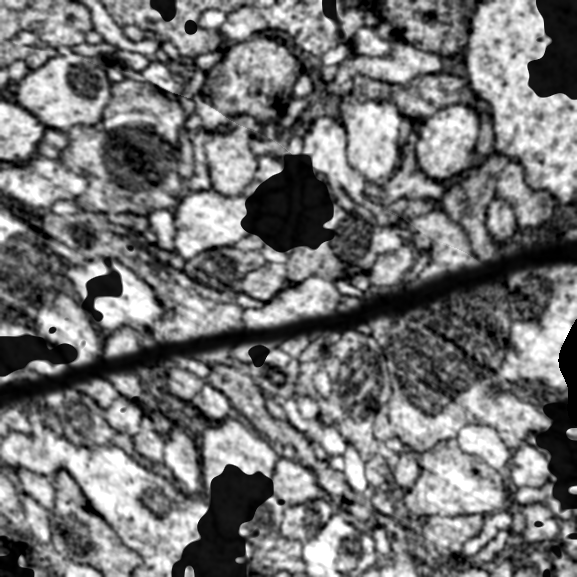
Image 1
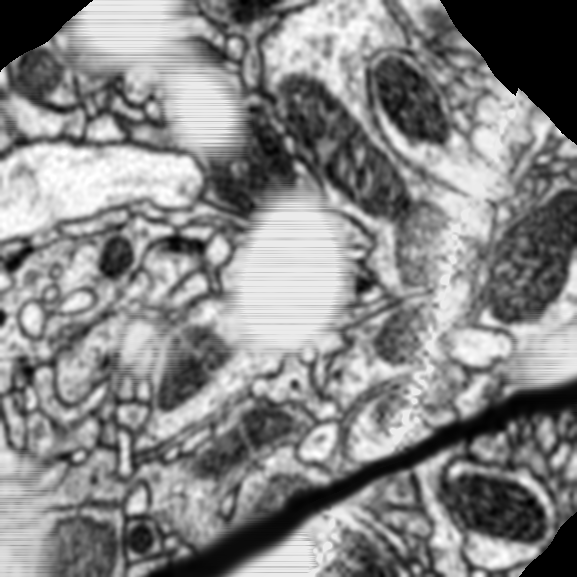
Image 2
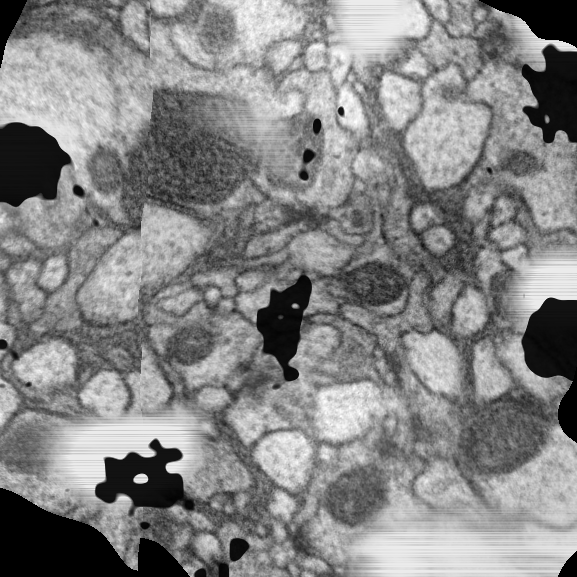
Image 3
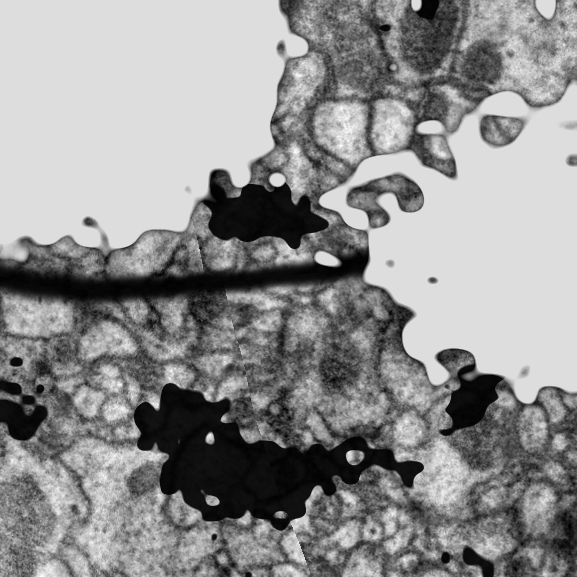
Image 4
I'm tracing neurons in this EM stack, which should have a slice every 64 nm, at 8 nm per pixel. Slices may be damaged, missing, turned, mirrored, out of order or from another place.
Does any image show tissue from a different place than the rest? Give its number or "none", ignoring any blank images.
2

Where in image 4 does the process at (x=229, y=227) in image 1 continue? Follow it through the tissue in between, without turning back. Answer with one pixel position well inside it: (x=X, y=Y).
(x=150, y=250)

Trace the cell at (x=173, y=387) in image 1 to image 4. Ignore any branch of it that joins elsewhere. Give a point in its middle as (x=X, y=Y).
(x=178, y=376)

